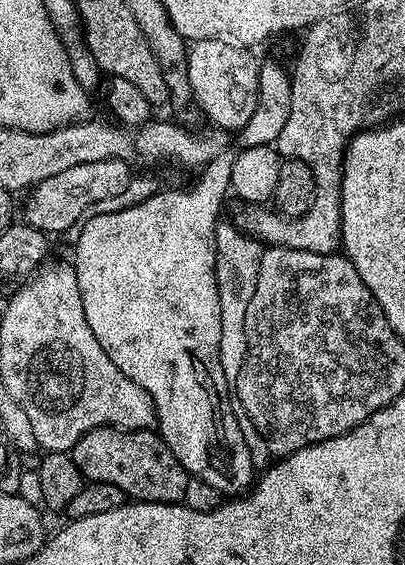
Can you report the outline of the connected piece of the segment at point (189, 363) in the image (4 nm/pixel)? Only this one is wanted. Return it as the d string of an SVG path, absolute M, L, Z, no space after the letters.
M222 155L218 163L210 163L207 167L201 168L202 180L195 187L188 188L187 191L159 189L154 195L144 199L142 204L132 205L131 208L120 212L104 213L103 215L91 214L81 224L78 238L73 244L75 247L74 259L72 259L76 281L79 283L80 298L83 302L84 317L87 318L88 326L96 335L97 341L108 353L108 357L112 359L117 369L120 369L120 373L124 373L130 382L140 385L140 388L148 393L154 402L157 415L156 430L168 445L168 449L172 449L172 453L178 458L182 468L193 478L212 486L222 497L241 496L250 490L256 479L254 459L250 456L249 445L246 444L245 434L247 432L238 423L236 407L232 402L232 387L224 377L224 369L220 369L220 293L216 285L216 229L220 222L218 210L221 209L222 202L225 201L230 191L232 165L230 159Z

